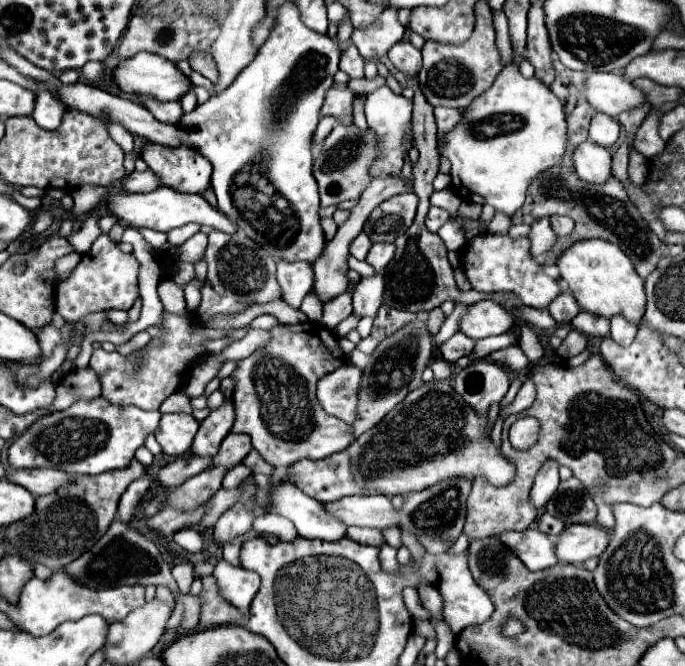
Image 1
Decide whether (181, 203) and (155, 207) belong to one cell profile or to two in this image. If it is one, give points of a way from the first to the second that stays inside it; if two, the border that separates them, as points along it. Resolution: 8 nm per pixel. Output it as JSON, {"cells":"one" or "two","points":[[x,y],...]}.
{"cells":"one","points":[[167,213]]}

